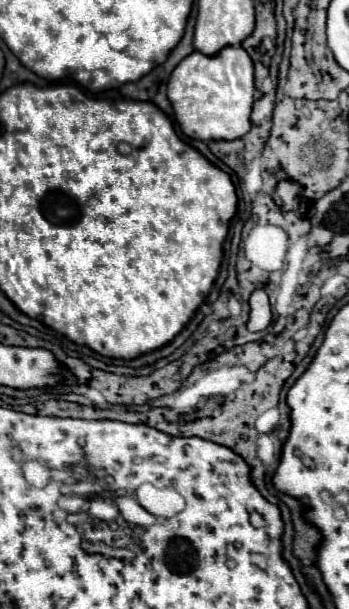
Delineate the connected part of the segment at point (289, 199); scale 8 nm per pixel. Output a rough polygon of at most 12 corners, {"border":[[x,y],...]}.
{"border":[[291,179],[279,181],[277,197],[285,211],[297,209],[299,185]]}

